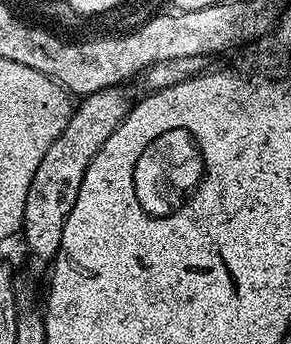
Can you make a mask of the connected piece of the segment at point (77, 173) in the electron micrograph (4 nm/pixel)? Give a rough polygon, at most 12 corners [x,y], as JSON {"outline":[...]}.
{"outline":[[121,86],[84,95],[35,168],[26,248],[57,257],[91,160],[129,114]]}

